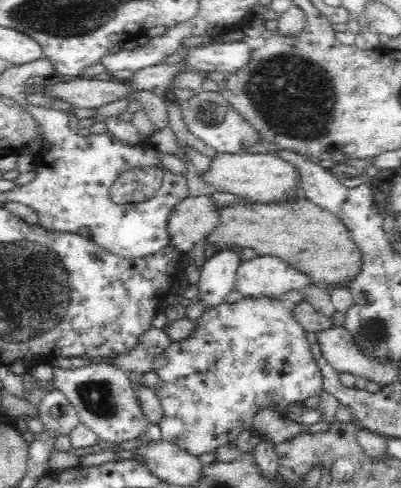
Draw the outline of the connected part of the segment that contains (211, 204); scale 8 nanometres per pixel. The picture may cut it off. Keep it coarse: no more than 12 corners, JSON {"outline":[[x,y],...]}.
{"outline":[[211,196],[179,202],[167,219],[169,245],[191,252],[217,226]]}

